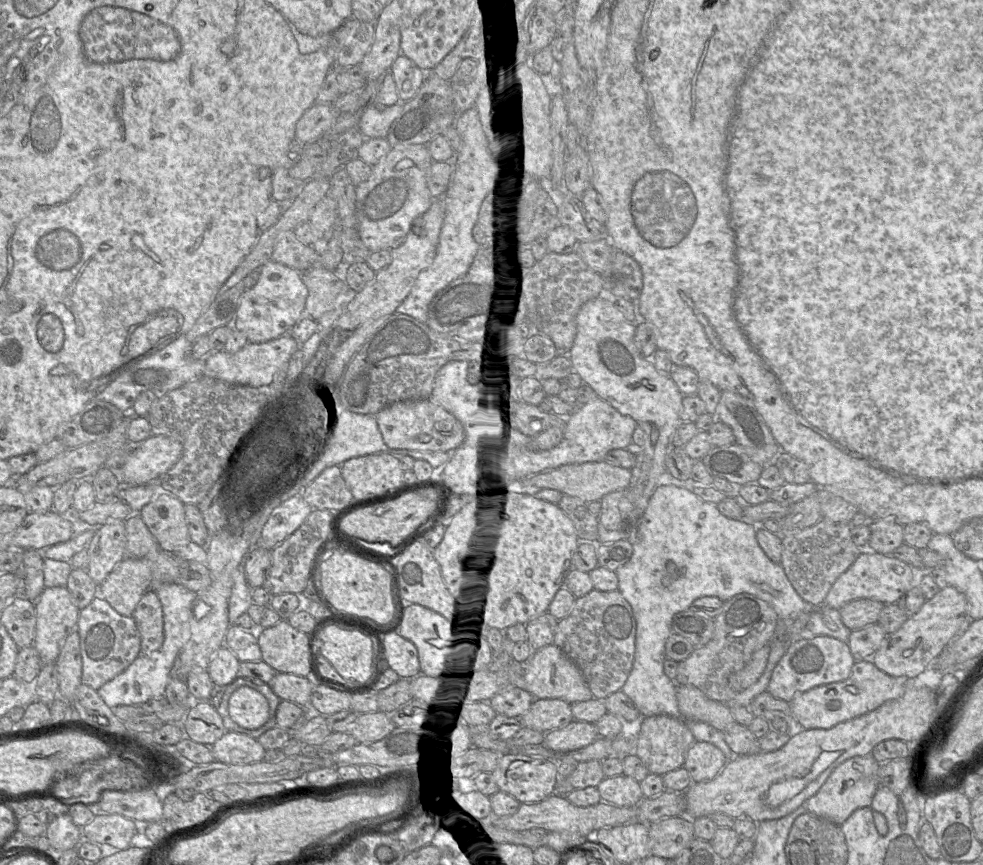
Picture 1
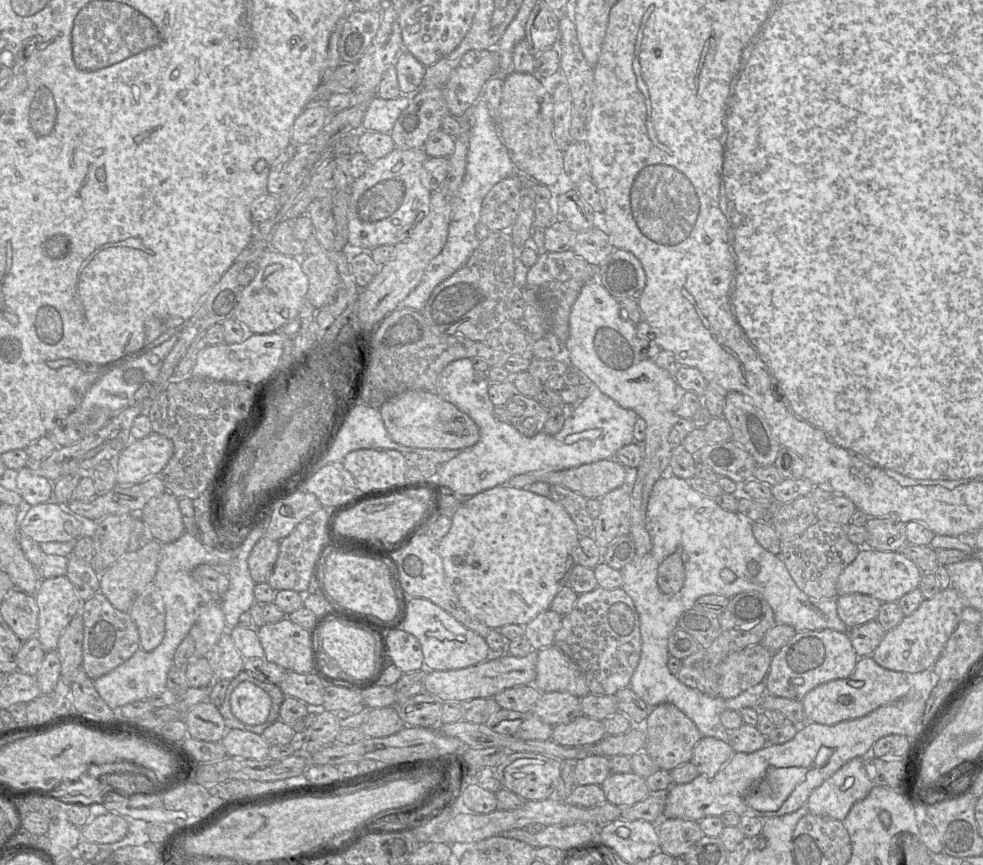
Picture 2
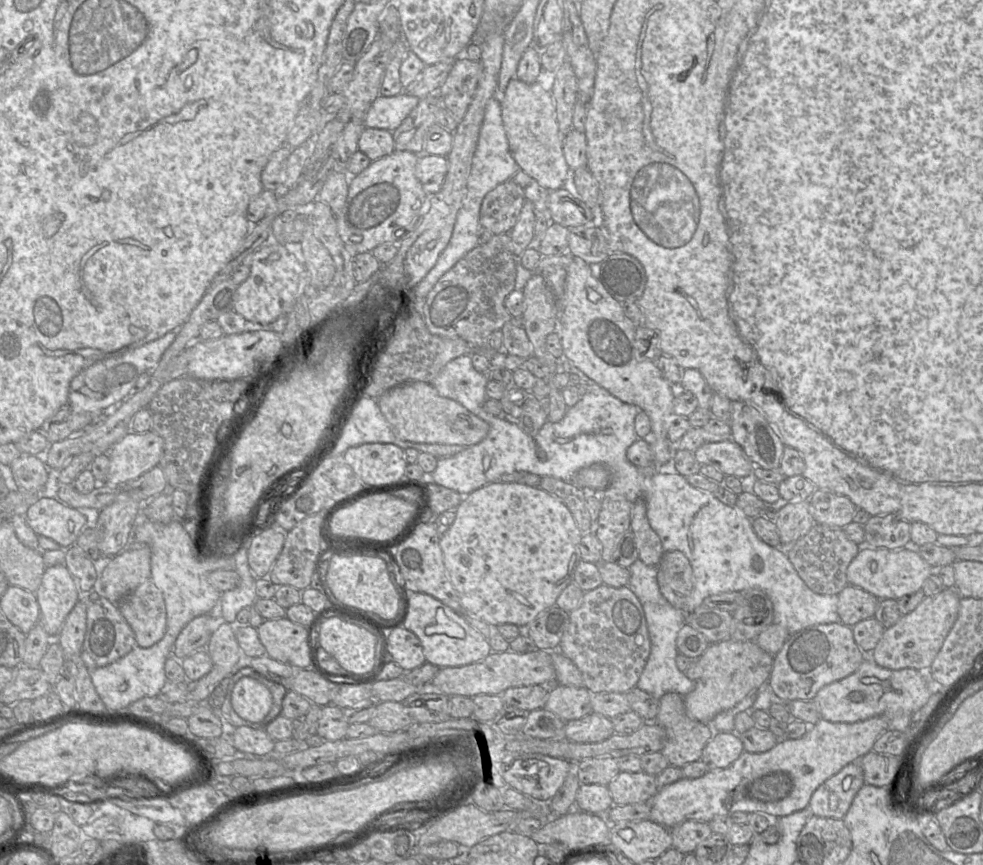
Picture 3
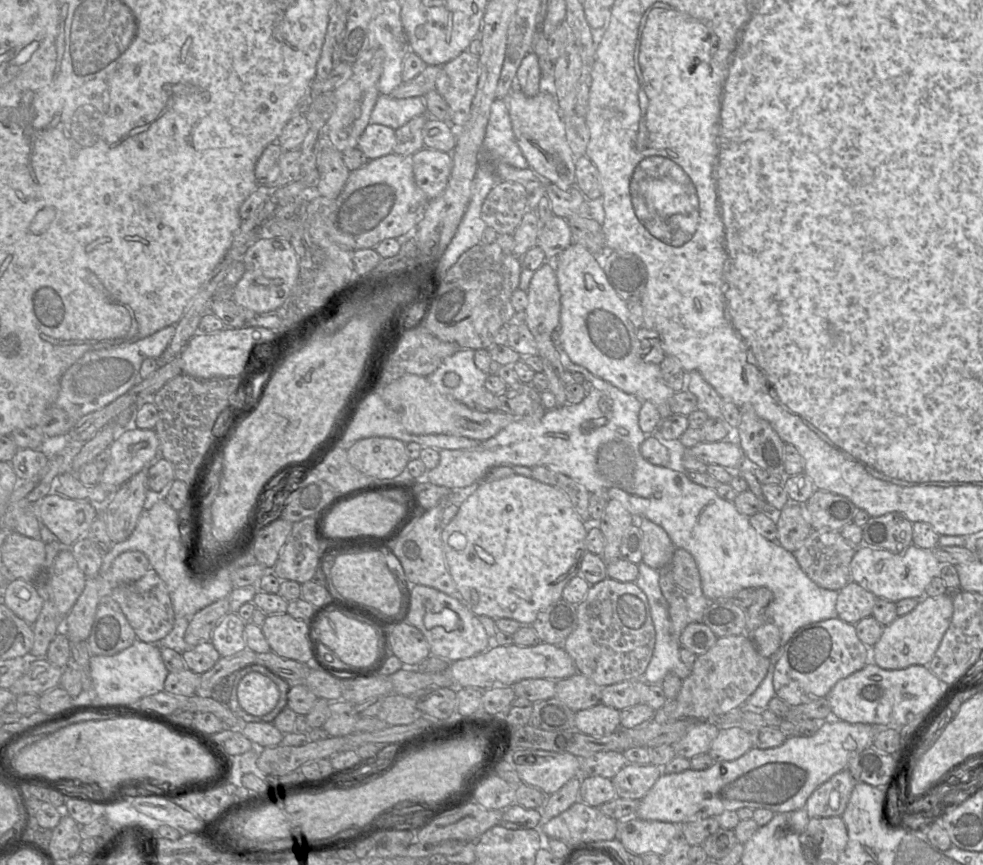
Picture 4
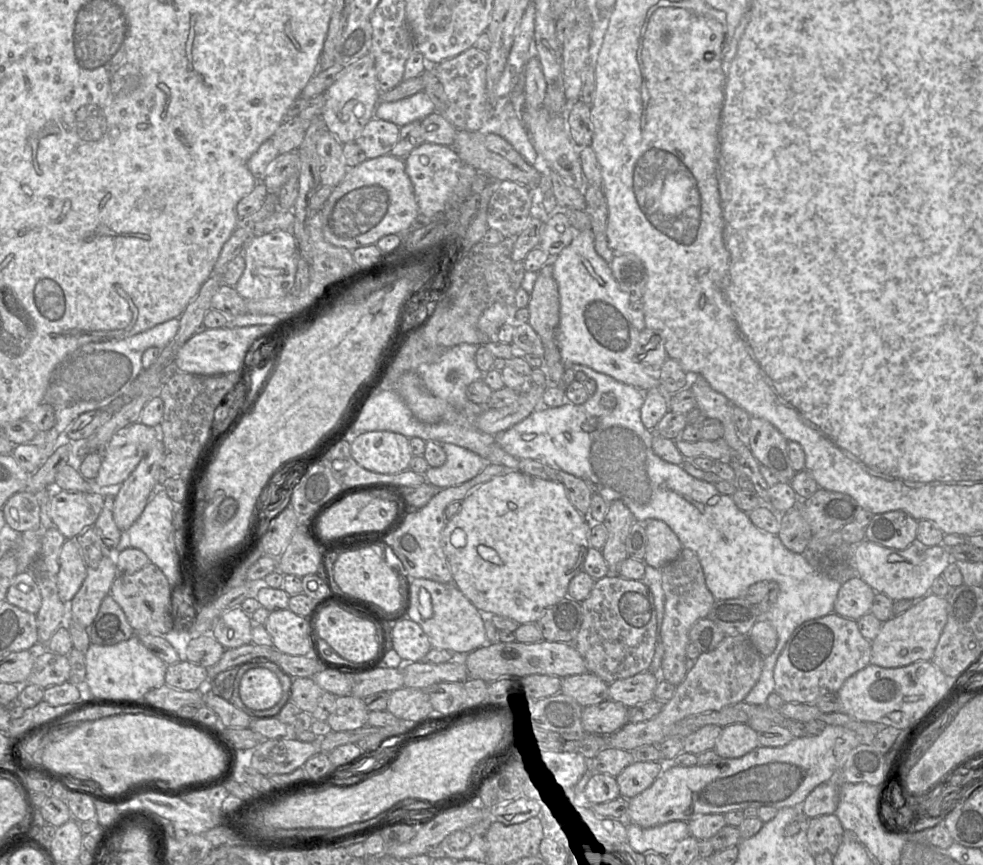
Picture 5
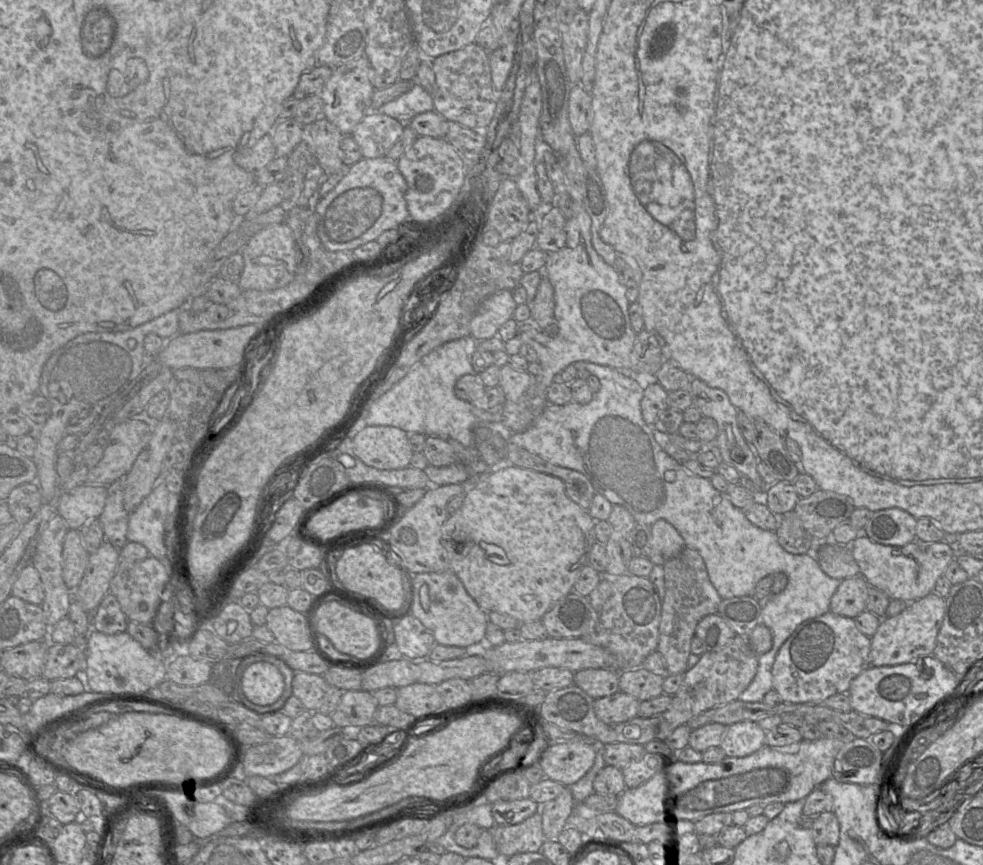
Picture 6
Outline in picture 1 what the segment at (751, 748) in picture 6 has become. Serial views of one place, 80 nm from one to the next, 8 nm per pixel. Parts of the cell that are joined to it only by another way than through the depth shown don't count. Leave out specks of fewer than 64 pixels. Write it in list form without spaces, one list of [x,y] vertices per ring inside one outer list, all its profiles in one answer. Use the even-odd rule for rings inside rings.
[[[695,741],[689,748],[683,767],[688,771],[692,783],[710,781],[726,764],[724,753],[709,742]]]

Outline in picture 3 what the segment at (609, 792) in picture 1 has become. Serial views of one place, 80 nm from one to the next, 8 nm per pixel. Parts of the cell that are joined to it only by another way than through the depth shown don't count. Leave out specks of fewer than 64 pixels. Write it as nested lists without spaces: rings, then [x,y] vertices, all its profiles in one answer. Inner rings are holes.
[[[621,772],[607,785],[614,805],[649,801],[658,791],[656,776],[639,772]]]

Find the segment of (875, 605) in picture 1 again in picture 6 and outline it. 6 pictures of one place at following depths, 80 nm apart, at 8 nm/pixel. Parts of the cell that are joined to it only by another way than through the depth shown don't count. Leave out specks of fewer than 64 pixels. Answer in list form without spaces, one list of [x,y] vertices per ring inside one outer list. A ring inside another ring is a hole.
[[[861,575],[841,580],[830,601],[830,612],[855,618],[866,610],[870,585]]]

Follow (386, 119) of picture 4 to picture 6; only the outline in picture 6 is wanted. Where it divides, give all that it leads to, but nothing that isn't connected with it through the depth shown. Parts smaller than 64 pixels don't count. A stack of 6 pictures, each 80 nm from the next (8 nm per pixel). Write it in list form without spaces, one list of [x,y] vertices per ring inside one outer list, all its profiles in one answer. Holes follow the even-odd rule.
[[[413,82],[409,91],[373,112],[390,116],[404,125],[409,125],[414,117],[432,111],[435,111],[432,95],[419,83]]]

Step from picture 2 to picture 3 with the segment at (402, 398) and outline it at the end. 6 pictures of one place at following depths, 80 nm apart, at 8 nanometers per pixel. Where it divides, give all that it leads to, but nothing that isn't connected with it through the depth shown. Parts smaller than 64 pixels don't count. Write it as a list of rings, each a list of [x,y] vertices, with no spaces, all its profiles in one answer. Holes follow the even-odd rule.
[[[414,381],[398,385],[378,400],[379,408],[395,436],[414,443],[473,446],[489,432],[489,424],[458,402],[442,397],[431,383]]]

